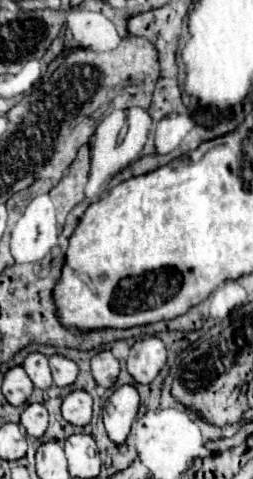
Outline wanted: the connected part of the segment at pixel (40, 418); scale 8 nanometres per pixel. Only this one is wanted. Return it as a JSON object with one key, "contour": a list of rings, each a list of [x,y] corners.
{"contour":[[[28,404],[20,420],[22,428],[30,438],[42,438],[48,428],[48,412],[42,404]]]}

